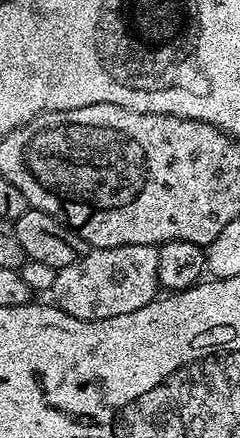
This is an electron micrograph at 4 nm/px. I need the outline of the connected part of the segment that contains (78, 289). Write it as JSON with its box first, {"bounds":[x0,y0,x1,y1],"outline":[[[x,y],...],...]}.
{"bounds":[51,244,158,320],"outline":[[[126,244],[118,248],[89,249],[77,262],[56,271],[51,301],[78,320],[106,320],[138,312],[158,297],[158,252],[150,244]]]}

